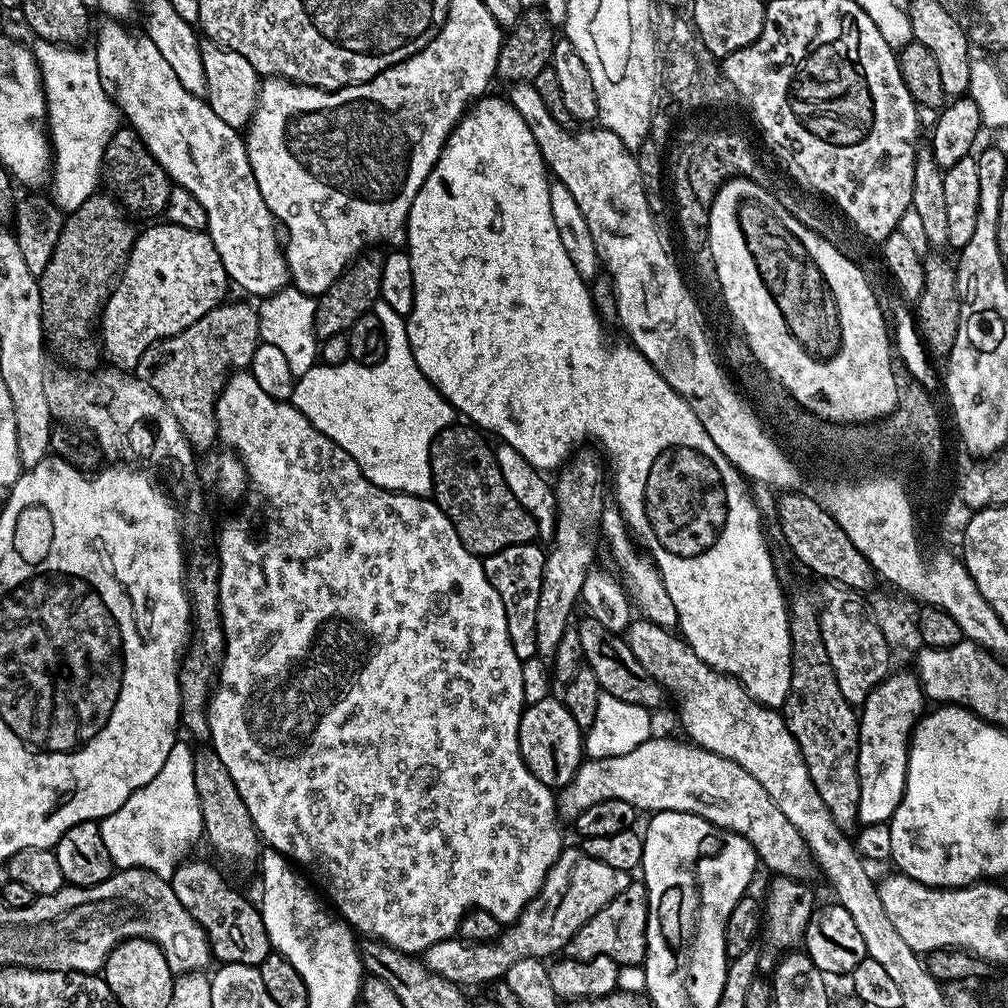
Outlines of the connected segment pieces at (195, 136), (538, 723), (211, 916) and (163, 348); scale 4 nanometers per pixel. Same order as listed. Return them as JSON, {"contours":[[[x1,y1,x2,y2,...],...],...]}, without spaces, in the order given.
{"contours":[[[104,22,94,47,96,68,110,82,117,109,166,170,173,185,190,190,202,202,208,219,207,234,218,250,218,258,222,258,222,266,226,266,229,281,257,298,272,297,289,283,288,262,281,237,276,237,272,211,258,190,258,182,254,182,245,137,226,126,205,99,190,94,178,82,174,70,147,35,131,36,124,26]],[[549,694,542,702,527,705,520,715,520,753,526,766,547,788,565,788,574,778,585,755,584,736,574,722,574,714,566,710,563,699]],[[185,859,176,865,170,881,174,898,182,902,182,910,202,926,213,957,220,964,251,964,259,966,273,951,260,909,252,904,212,864,204,860]],[[218,304,198,318,194,326,186,326,178,334,154,342,134,369,135,375,164,399,193,449,217,443,216,403,224,383,233,370,244,370,251,365,256,347,262,343,257,313,248,304]]]}

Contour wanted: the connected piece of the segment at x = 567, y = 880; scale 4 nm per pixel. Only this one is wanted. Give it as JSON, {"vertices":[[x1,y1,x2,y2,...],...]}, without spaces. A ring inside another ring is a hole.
{"vertices":[[565,847,549,870,540,895,525,906,516,923,507,925,501,931,494,946,472,943,461,938,443,940,422,953,424,965,429,972,461,986,491,985,504,977,506,970,510,970,510,966,514,966,514,962,522,958,555,957,555,952,564,950,575,932,588,919,594,917,594,914,602,910,622,890,626,890,629,881,629,873,614,870,614,866,606,866,606,862,590,858,590,854,586,854,583,847]]}

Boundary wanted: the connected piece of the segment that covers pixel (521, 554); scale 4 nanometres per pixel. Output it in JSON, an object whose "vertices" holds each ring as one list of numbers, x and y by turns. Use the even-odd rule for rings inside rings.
{"vertices":[[539,543,506,546,501,552,483,557,484,573,498,590,502,606,506,610,506,630,514,654,521,660,533,659,536,656,536,639,534,638,534,614,538,614,538,594,542,594,542,574,544,573,545,549]]}

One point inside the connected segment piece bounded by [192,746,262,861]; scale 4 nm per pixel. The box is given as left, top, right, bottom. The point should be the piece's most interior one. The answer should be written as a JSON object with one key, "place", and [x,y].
{"place":[227,824]}

